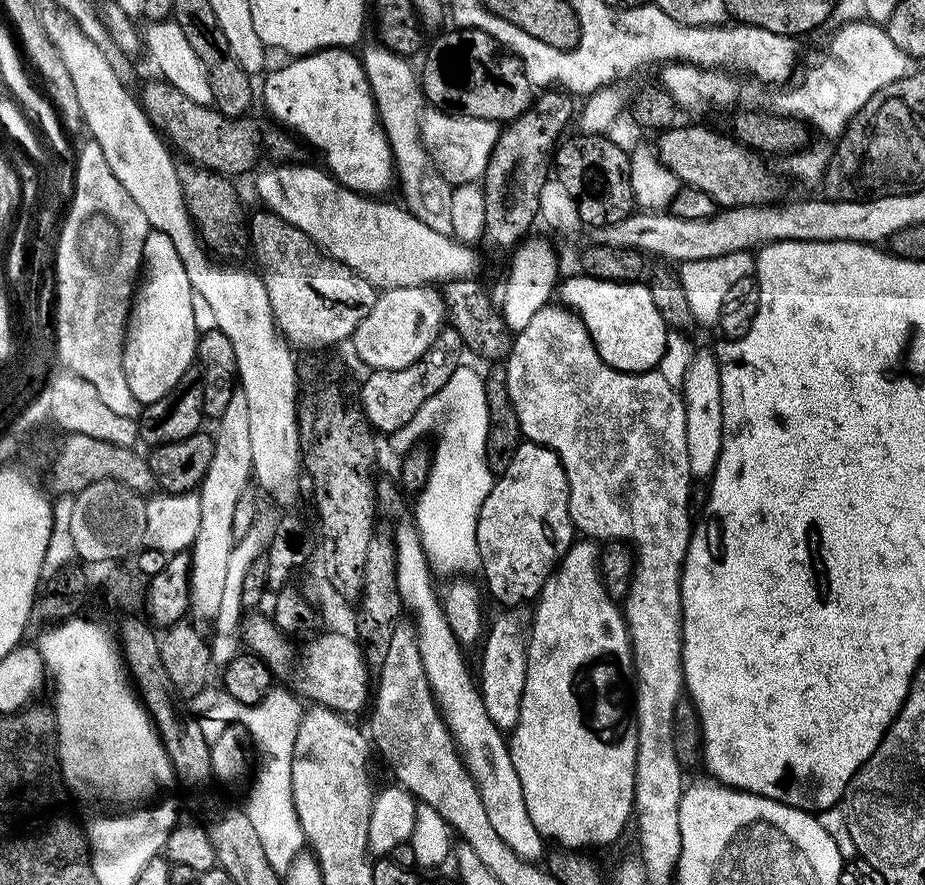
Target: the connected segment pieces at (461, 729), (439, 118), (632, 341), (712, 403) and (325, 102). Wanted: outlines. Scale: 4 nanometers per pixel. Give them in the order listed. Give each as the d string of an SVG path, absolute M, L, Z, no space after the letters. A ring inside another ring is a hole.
M408 522L394 532L397 556L398 594L401 595L403 607L413 612L417 634L418 650L421 651L422 666L426 670L426 678L440 706L440 714L444 723L452 732L460 755L472 775L472 781L478 786L478 794L486 815L494 826L495 833L514 852L526 861L535 861L535 856L543 857L546 852L546 841L534 826L532 810L528 806L526 789L522 774L512 761L512 749L509 741L500 729L490 722L490 714L486 714L486 706L480 697L477 681L468 673L468 664L464 661L465 651L451 632L441 597L436 596L436 588L432 585L432 576L428 556L424 553L415 523Z
M425 109L420 119L420 136L427 152L448 184L453 186L475 183L483 177L500 132L501 127L497 121L470 119L441 109Z
M575 274L559 285L563 292L568 292L568 300L580 300L579 316L588 316L588 332L596 332L596 349L598 354L604 352L602 359L611 368L619 372L650 372L659 365L667 346L670 329L664 324L662 314L654 306L649 285L644 282L606 282ZM612 324L612 332L604 328Z
M699 349L680 382L686 405L686 454L695 479L709 479L721 454L722 400L720 366L713 351Z
M321 48L319 52L311 52L309 56L289 59L289 64L274 69L272 73L269 71L263 77L264 108L277 125L283 126L304 144L308 143L324 155L323 167L343 188L358 192L361 196L376 198L381 195L379 192L386 191L394 184L392 147L388 145L384 127L380 125L380 118L376 115L376 103L361 57L354 53L355 51L347 48Z

